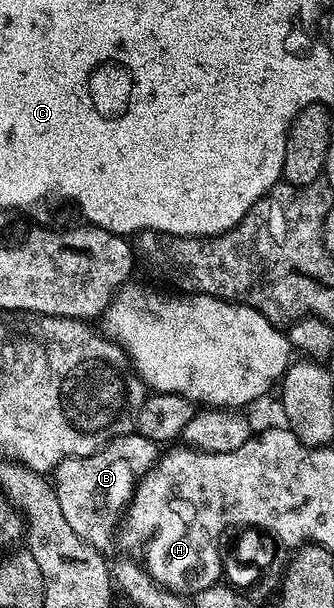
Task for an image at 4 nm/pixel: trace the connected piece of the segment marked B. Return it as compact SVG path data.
M139 434L116 436L108 441L104 447L99 448L89 456L68 456L54 469L54 487L58 494L58 506L62 506L62 515L66 517L66 523L72 527L74 534L86 542L97 546L104 546L108 535L115 533L118 521L122 513L127 509L132 493L136 491L136 485L141 476L156 463L158 459L158 445L150 438Z

